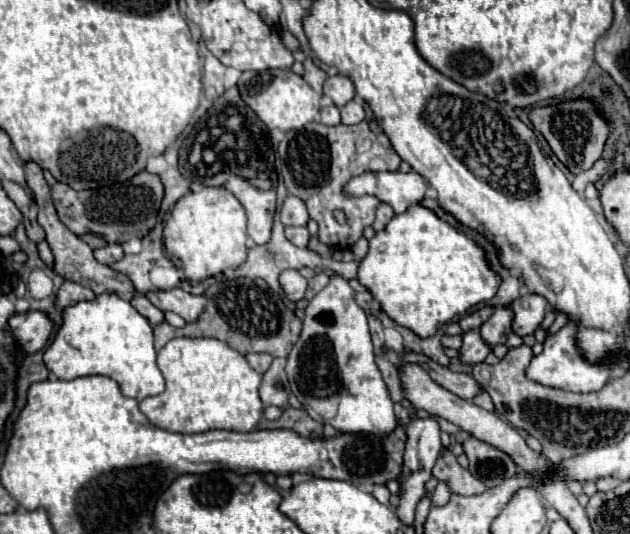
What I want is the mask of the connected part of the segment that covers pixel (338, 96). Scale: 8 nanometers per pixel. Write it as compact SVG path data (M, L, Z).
M333 75L325 81L323 85L323 91L327 97L331 97L331 101L337 105L337 107L343 107L345 103L349 103L355 95L355 85L349 77L343 77L343 75Z

